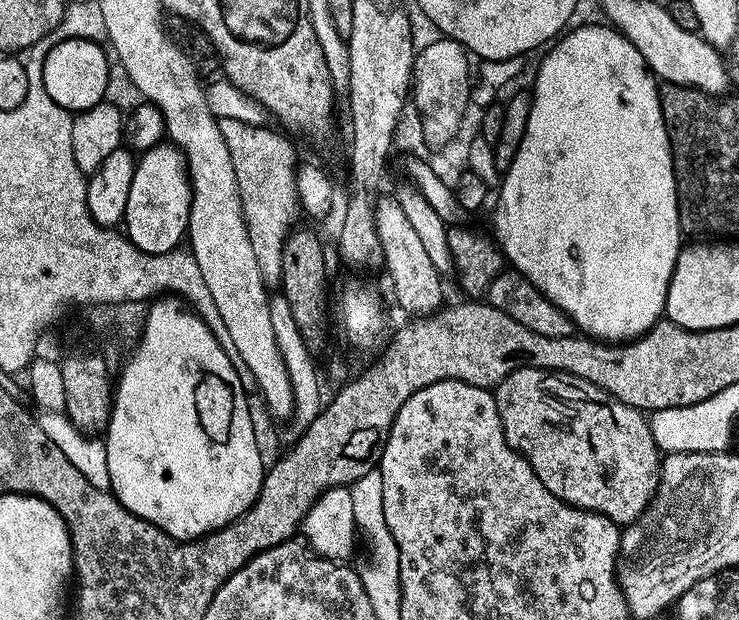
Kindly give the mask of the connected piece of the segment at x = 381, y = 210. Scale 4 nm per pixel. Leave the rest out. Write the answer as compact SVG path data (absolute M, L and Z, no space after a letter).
M395 198L377 199L376 230L383 250L381 261L386 266L388 280L392 283L392 296L396 299L397 306L402 311L409 312L407 315L412 318L423 318L440 311L445 303L445 281L430 262L424 244L417 237L417 231L413 229Z

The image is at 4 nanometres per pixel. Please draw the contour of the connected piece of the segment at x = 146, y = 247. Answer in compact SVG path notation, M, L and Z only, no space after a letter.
M160 142L156 147L145 151L135 161L136 169L130 185L130 196L127 199L122 228L130 243L138 246L146 254L166 254L175 252L181 247L188 234L188 219L192 205L192 182L188 179L188 166L184 153L168 142Z

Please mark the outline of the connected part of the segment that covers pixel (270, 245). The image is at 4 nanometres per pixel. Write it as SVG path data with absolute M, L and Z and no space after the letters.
M226 118L220 121L220 129L234 162L242 214L246 230L250 234L250 246L254 246L254 255L258 257L258 266L265 281L279 281L283 244L289 233L297 227L296 215L300 216L302 212L299 194L296 192L296 150L287 140L287 135L279 136L278 133L271 132L271 127L268 126Z

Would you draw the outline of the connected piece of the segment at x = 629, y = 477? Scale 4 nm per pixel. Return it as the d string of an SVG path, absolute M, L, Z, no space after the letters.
M515 368L502 383L496 385L494 395L498 406L498 418L502 422L506 442L515 452L519 452L523 456L524 461L534 470L534 474L538 474L538 482L542 482L542 486L546 486L546 490L550 490L550 494L554 494L560 500L565 500L568 504L573 504L575 508L584 508L588 512L596 512L599 516L610 518L618 526L634 523L648 508L648 503L652 500L653 493L656 492L656 483L660 480L662 453L656 447L656 439L652 433L649 417L641 409L623 404L618 398L614 398L608 392L603 392L598 386L594 386L582 378L574 378L565 372L547 372L537 368Z

